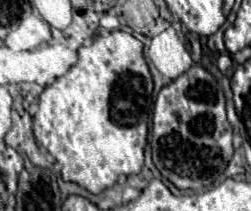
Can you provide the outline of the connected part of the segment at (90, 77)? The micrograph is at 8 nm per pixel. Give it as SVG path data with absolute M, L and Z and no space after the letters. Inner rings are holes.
M113 30L93 38L89 46L79 48L77 64L51 86L41 92L37 124L33 116L33 132L47 152L59 162L65 182L75 182L91 194L101 194L117 184L121 174L139 174L144 165L147 144L147 122L153 106L153 80L143 58L143 44L129 32Z

